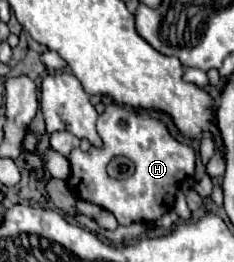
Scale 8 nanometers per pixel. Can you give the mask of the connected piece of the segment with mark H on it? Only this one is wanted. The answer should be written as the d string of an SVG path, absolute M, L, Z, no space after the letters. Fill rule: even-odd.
M107 104L105 112L99 116L99 136L103 138L101 150L89 148L81 152L75 148L69 154L71 176L67 184L73 194L109 210L121 226L153 222L169 212L175 204L175 192L181 180L195 170L195 152L187 144L175 140L161 120L153 120L147 114L117 104ZM115 156L127 156L135 164L135 174L129 180L115 180L107 174L107 164Z

